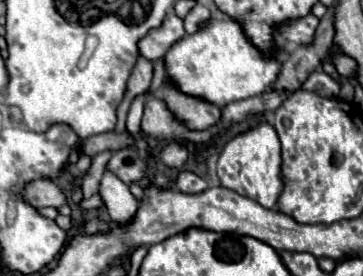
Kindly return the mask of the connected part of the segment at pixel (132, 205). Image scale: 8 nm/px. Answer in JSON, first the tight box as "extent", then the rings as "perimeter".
{"extent":[98,171,138,227],"perimeter":[[[104,171],[99,184],[98,193],[106,203],[106,209],[112,217],[112,223],[118,227],[126,227],[134,221],[138,211],[138,201],[130,193],[130,187],[120,181],[112,171]]]}

